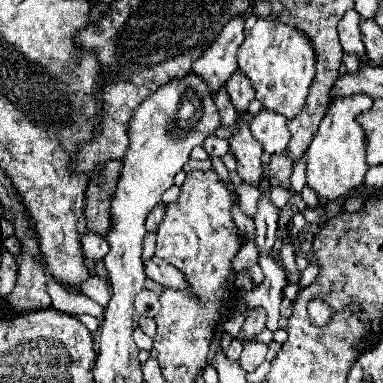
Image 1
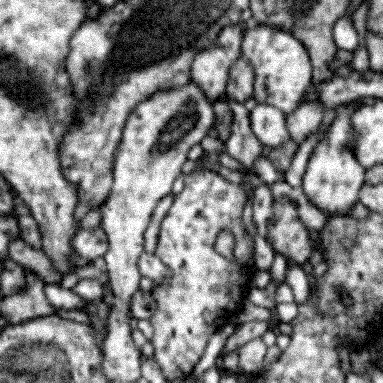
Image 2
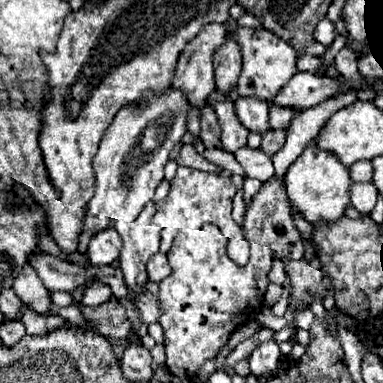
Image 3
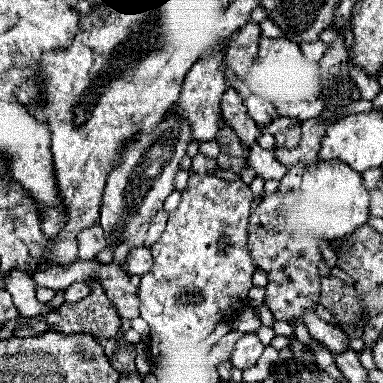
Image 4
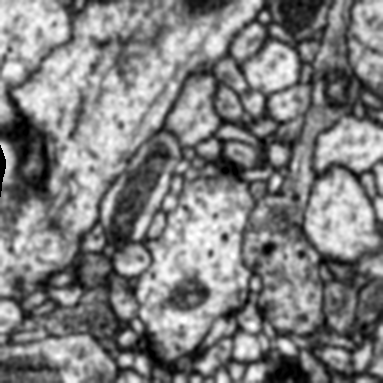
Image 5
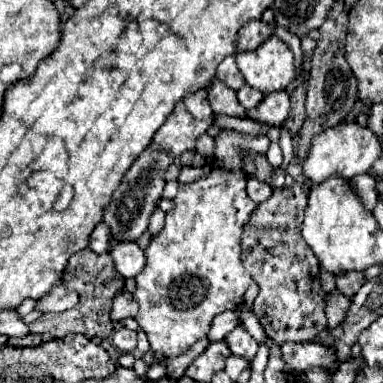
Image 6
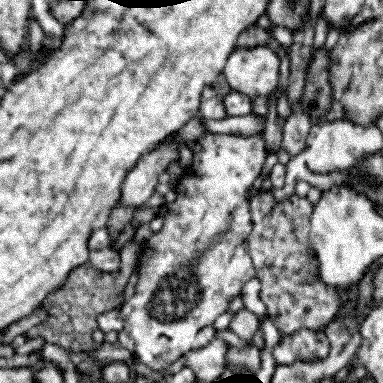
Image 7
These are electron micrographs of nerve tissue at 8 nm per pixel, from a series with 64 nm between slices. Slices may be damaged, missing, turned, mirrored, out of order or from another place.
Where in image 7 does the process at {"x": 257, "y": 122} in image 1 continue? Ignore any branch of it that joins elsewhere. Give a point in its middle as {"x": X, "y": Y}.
{"x": 236, "y": 105}

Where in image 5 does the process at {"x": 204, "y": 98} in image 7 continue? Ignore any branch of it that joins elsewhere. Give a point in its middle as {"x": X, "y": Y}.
{"x": 226, "y": 102}

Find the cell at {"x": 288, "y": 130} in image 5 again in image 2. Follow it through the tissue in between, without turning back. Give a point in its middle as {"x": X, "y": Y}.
{"x": 282, "y": 157}

